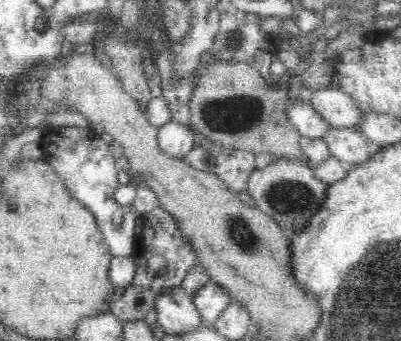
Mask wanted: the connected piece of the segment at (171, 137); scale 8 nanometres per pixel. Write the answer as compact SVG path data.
M170 121L157 130L160 149L167 155L184 159L194 148L195 132L192 126Z

